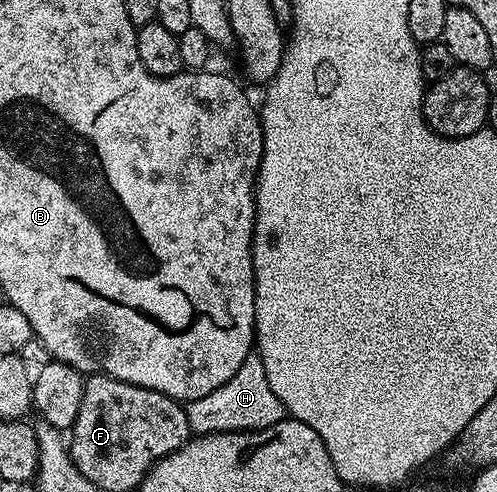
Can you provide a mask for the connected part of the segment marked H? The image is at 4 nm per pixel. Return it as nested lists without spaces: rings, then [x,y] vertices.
[[[251,354],[239,370],[224,384],[202,398],[185,405],[191,431],[195,435],[216,432],[258,431],[278,424],[284,418],[285,408],[268,383],[262,359]]]

